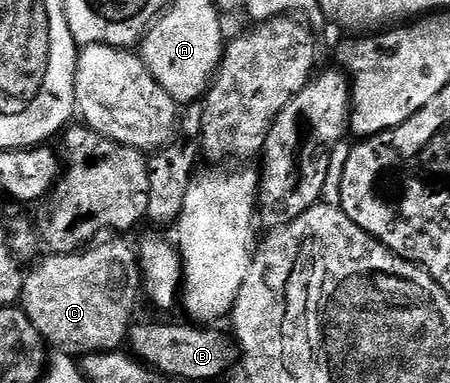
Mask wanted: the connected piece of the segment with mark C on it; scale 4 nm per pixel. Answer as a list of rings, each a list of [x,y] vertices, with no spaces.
[[[124,239],[104,240],[83,251],[48,255],[45,261],[37,260],[37,265],[24,273],[19,304],[30,323],[34,323],[34,327],[40,332],[40,338],[57,353],[68,353],[72,357],[83,359],[89,353],[119,350],[127,342],[128,330],[134,324],[132,316],[136,313],[136,293],[138,297],[138,290],[142,285],[138,253]]]

